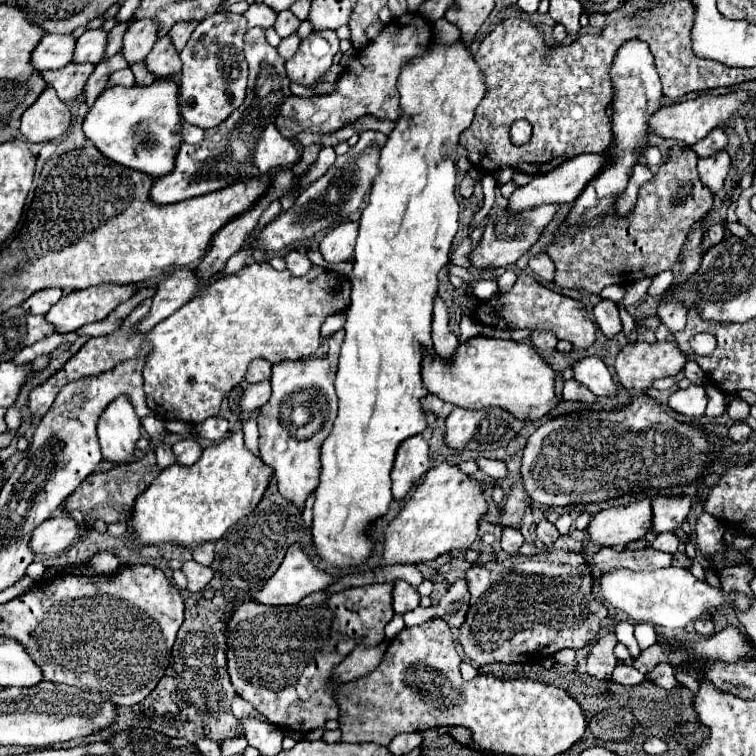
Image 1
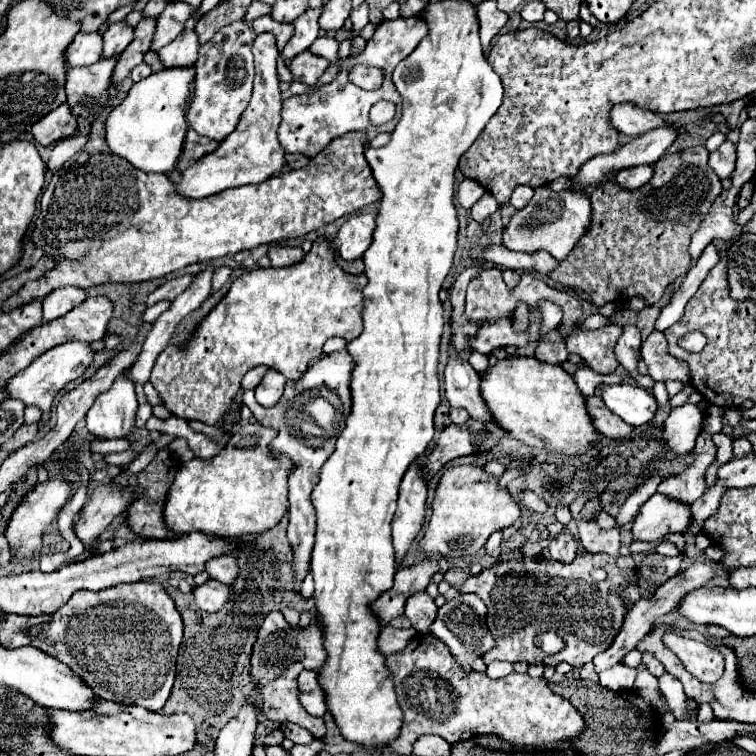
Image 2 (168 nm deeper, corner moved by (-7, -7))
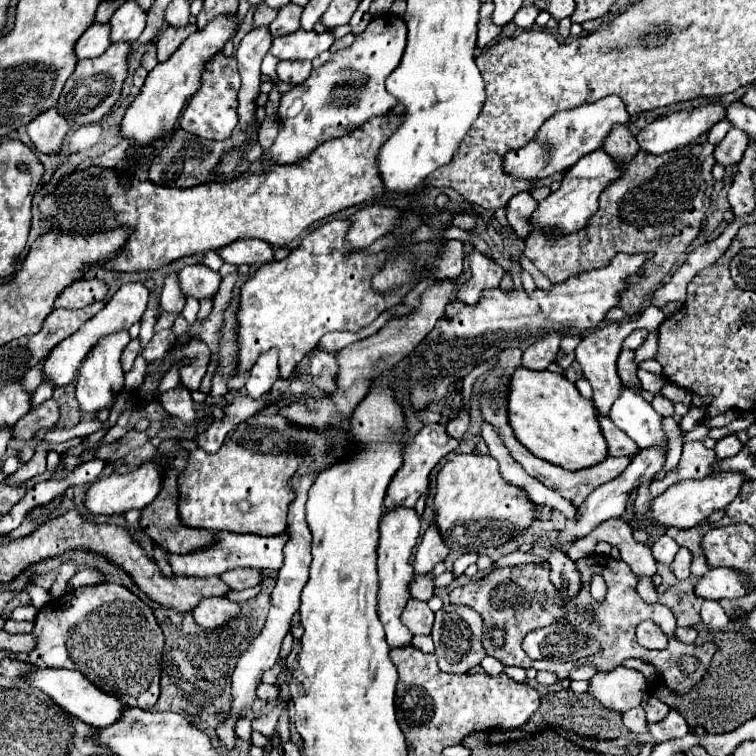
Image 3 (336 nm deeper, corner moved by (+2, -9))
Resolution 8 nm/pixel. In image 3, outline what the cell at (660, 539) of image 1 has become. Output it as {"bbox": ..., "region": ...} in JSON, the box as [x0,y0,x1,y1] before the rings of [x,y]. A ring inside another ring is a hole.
{"bbox":[651,535,679,563],"region":[[[661,535],[655,539],[655,543],[651,545],[651,551],[653,551],[653,557],[659,561],[659,563],[671,563],[675,553],[679,551],[679,545],[669,537],[669,535]]]}

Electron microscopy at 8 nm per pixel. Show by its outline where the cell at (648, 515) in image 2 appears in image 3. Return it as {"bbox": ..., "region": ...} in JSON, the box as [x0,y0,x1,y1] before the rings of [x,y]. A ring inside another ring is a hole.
{"bbox":[649,473,743,529],"region":[[[727,473],[717,477],[705,477],[699,481],[683,481],[675,487],[669,487],[663,495],[655,497],[649,503],[649,513],[653,521],[657,521],[663,527],[677,527],[677,529],[691,529],[699,523],[703,523],[709,515],[713,515],[719,509],[725,509],[739,493],[739,487],[743,483],[743,475],[739,473]]]}

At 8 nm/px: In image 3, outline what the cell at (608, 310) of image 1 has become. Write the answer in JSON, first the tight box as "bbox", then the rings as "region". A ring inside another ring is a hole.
{"bbox":[617,349,639,387],"region":[[[623,349],[619,353],[619,359],[617,359],[617,371],[619,371],[619,377],[625,385],[635,385],[639,387],[639,379],[637,379],[637,367],[633,363],[633,351],[629,349]]]}

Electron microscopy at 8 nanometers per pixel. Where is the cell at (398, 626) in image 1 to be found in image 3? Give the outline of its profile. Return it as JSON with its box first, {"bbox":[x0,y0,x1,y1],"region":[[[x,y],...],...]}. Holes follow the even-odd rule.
{"bbox":[377,505,421,647],"region":[[[395,505],[393,509],[389,509],[383,517],[381,517],[381,539],[379,539],[379,561],[377,561],[377,569],[379,569],[379,619],[385,627],[385,635],[387,635],[387,643],[389,647],[405,647],[411,643],[413,635],[411,631],[401,623],[401,613],[403,607],[409,599],[409,581],[413,577],[413,567],[409,563],[411,557],[411,549],[417,545],[417,537],[419,537],[419,527],[421,527],[421,515],[405,505]]]}

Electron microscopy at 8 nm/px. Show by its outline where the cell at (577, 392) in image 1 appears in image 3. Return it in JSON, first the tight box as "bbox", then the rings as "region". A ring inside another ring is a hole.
{"bbox":[597,413,639,457],"region":[[[597,413],[597,419],[599,419],[599,425],[601,425],[601,431],[603,431],[603,437],[607,441],[607,447],[609,447],[609,455],[615,455],[615,457],[623,457],[623,455],[633,455],[639,451],[639,447],[623,433],[619,431],[609,417],[603,417],[601,413]]]}

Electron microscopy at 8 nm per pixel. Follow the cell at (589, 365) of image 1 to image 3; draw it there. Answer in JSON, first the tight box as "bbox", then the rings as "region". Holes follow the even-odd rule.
{"bbox":[609,389,667,449],"region":[[[623,389],[623,393],[615,399],[609,419],[641,449],[651,447],[653,443],[667,443],[667,437],[661,431],[661,415],[641,395],[629,389]]]}

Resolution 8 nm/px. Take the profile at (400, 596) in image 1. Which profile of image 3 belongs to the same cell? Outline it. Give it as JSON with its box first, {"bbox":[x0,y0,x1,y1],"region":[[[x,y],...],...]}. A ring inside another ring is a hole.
{"bbox":[401,597,433,635],"region":[[[411,597],[401,615],[401,621],[407,629],[411,629],[413,635],[429,635],[433,625],[433,611],[425,601]]]}

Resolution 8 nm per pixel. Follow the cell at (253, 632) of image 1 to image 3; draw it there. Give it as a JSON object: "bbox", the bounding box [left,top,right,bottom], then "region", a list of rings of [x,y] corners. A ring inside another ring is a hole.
{"bbox":[413,523,449,579],"region":[[[431,523],[431,527],[423,535],[423,541],[421,541],[421,545],[417,547],[417,553],[415,553],[415,561],[413,561],[415,575],[413,575],[413,579],[433,571],[433,567],[437,563],[445,561],[447,555],[449,555],[449,551],[447,551],[445,543],[439,539],[439,531],[435,531],[435,523]]]}

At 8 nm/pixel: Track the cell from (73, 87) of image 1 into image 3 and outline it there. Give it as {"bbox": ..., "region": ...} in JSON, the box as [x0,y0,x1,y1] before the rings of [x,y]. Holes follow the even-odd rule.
{"bbox":[57,43,131,125],"region":[[[113,43],[101,57],[77,61],[75,71],[67,79],[63,93],[57,103],[57,111],[73,121],[75,125],[87,125],[99,121],[119,99],[119,91],[123,79],[127,77],[127,51],[131,51],[129,43]]]}

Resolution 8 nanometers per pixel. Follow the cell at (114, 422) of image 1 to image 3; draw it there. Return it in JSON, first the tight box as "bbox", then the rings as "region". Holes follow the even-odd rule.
{"bbox":[77,331,131,415],"region":[[[121,331],[121,333],[115,333],[107,339],[101,339],[91,349],[91,355],[87,355],[87,359],[83,361],[83,367],[79,369],[79,377],[77,377],[77,401],[81,405],[81,411],[85,411],[89,415],[97,415],[103,409],[111,409],[111,405],[117,399],[117,393],[125,385],[125,375],[123,375],[119,357],[129,341],[131,341],[129,333]]]}

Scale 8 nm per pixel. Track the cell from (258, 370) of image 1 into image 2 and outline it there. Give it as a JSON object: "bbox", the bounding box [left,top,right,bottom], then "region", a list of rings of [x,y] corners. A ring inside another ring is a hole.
{"bbox":[242,367,268,389],"region":[[[254,367],[252,371],[248,371],[248,373],[244,375],[244,379],[242,379],[242,387],[244,387],[244,389],[254,389],[254,387],[260,383],[260,379],[264,377],[266,371],[268,371],[266,367]]]}

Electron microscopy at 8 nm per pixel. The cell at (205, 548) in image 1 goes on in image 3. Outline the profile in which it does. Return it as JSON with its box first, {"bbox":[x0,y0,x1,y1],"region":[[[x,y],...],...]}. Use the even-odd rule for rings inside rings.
{"bbox":[219,569,261,591],"region":[[[231,569],[219,575],[219,579],[235,591],[243,591],[247,587],[255,587],[261,579],[261,573],[255,569]]]}

